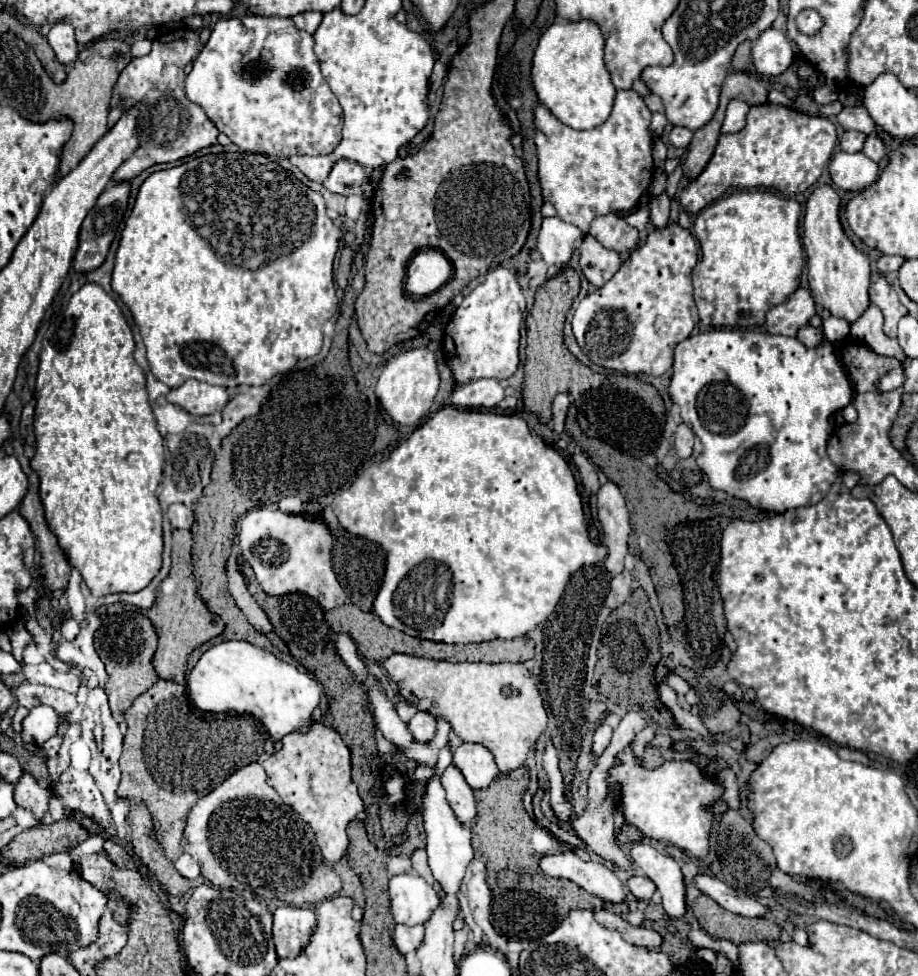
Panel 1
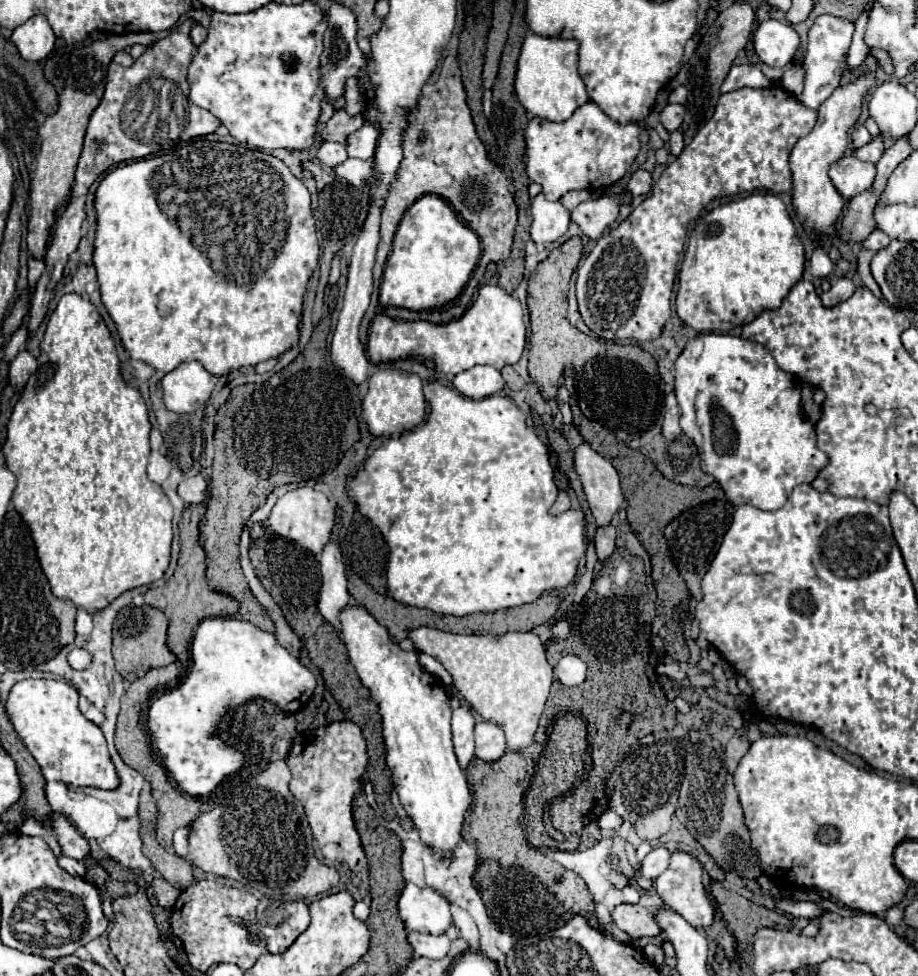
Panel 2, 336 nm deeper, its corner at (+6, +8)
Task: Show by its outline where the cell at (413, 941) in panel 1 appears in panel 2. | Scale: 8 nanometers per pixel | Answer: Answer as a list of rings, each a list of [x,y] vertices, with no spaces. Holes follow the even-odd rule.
[[[408,932],[408,942],[414,954],[426,956],[426,958],[444,958],[450,950],[450,938],[446,934],[432,936],[432,934]]]

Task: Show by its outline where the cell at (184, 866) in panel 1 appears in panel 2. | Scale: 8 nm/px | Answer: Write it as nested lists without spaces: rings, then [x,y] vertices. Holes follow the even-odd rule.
[[[188,826],[178,828],[174,832],[174,852],[178,856],[186,856],[188,854]]]

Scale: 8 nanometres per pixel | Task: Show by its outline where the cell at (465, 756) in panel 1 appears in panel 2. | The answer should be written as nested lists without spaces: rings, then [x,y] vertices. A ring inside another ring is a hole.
[[[478,722],[474,728],[476,756],[484,762],[494,762],[506,752],[504,732],[492,722]]]

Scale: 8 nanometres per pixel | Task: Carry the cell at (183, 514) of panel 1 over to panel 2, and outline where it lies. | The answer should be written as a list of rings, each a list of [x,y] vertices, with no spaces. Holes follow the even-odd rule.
[[[196,474],[192,478],[186,478],[178,484],[178,496],[186,502],[186,504],[196,504],[196,502],[202,502],[206,498],[206,492],[208,486],[206,486],[206,480]]]

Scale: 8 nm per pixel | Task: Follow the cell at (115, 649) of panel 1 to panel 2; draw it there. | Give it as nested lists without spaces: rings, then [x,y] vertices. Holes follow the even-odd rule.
[[[126,606],[118,612],[114,620],[114,632],[112,632],[112,656],[116,662],[116,670],[124,680],[134,682],[136,678],[142,678],[152,668],[168,666],[176,660],[176,656],[166,646],[166,628],[168,620],[162,610],[152,606]]]

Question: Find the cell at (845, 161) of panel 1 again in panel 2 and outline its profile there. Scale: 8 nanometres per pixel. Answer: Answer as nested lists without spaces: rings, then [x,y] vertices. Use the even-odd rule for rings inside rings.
[[[842,156],[830,166],[832,184],[844,198],[854,198],[872,186],[876,168],[870,162],[862,162],[856,156]]]

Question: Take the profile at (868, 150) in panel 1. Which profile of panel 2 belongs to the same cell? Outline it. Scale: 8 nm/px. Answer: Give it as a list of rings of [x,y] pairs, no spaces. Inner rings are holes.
[[[876,136],[876,138],[872,138],[866,146],[858,148],[854,154],[856,154],[856,158],[860,158],[860,160],[864,160],[864,162],[872,162],[872,164],[876,164],[876,162],[880,160],[882,152],[884,152],[882,136]]]

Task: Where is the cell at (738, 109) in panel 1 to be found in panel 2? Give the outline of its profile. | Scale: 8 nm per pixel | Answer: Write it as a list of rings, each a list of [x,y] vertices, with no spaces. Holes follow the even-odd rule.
[[[732,66],[730,74],[726,76],[720,92],[732,92],[740,88],[766,88],[770,86],[770,80],[760,72],[756,66]]]

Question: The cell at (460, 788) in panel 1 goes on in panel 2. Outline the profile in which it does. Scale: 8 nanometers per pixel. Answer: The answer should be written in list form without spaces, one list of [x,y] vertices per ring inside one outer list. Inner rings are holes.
[[[466,706],[452,712],[452,740],[458,764],[462,770],[466,770],[474,758],[474,714]]]

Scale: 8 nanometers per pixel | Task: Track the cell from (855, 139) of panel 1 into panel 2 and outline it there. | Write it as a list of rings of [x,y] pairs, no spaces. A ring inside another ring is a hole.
[[[856,124],[856,126],[852,128],[852,132],[850,132],[850,140],[852,140],[852,146],[854,146],[854,148],[860,148],[860,146],[868,144],[868,142],[872,140],[872,136],[868,134],[868,130],[866,130],[864,124]]]

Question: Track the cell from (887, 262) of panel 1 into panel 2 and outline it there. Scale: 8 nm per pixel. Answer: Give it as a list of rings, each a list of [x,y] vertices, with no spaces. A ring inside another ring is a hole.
[[[874,230],[864,242],[862,242],[862,246],[864,248],[868,248],[868,250],[872,250],[872,252],[878,252],[878,250],[882,250],[882,248],[886,248],[890,244],[890,238],[882,232],[882,230]]]

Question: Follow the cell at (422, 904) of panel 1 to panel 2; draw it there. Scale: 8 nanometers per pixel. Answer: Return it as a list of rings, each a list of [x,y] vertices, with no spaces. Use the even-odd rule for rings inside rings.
[[[408,882],[398,900],[398,912],[406,930],[442,934],[452,924],[450,908],[434,888],[420,888]]]

